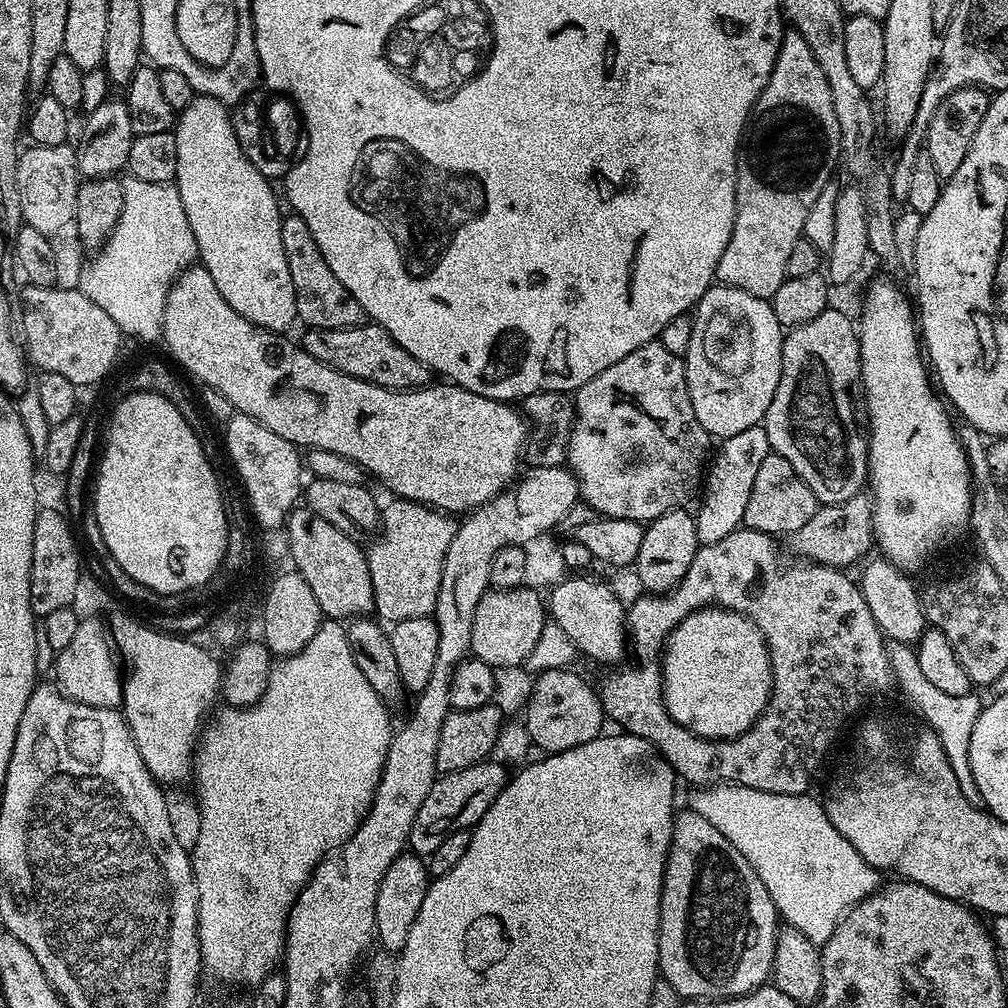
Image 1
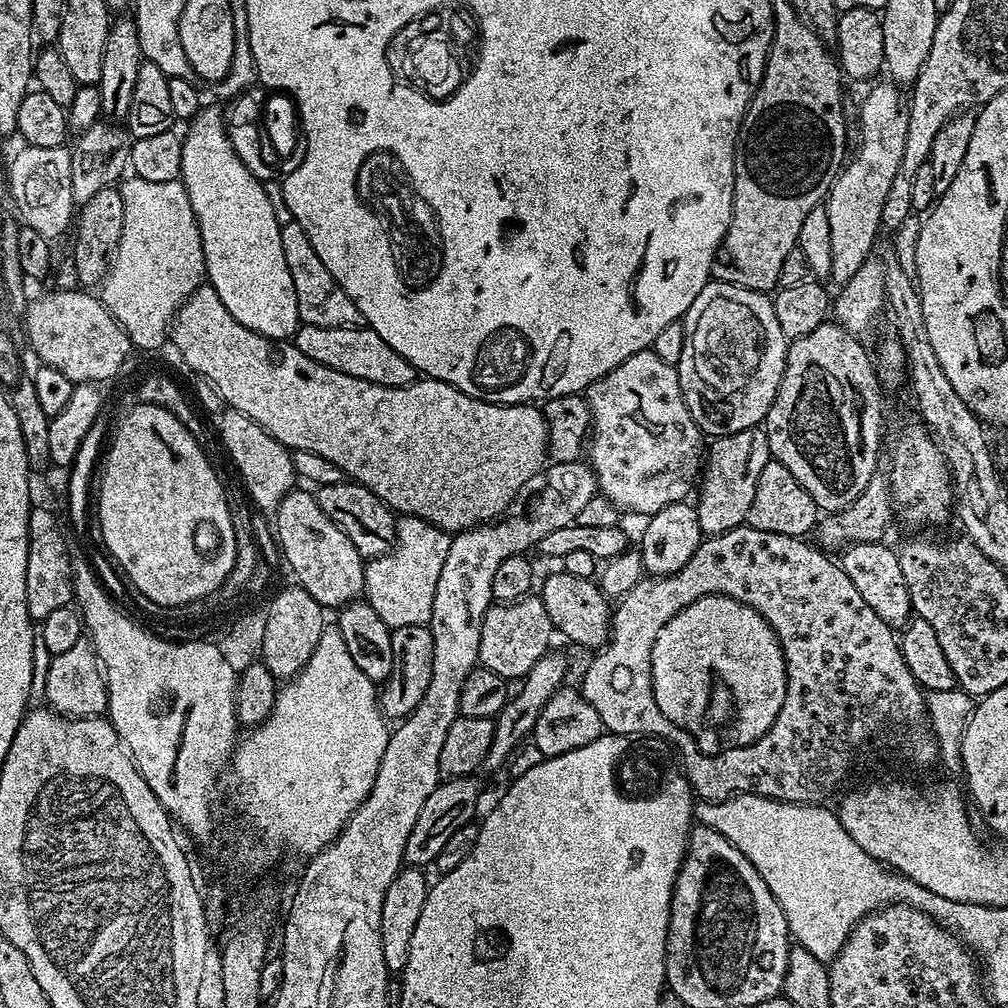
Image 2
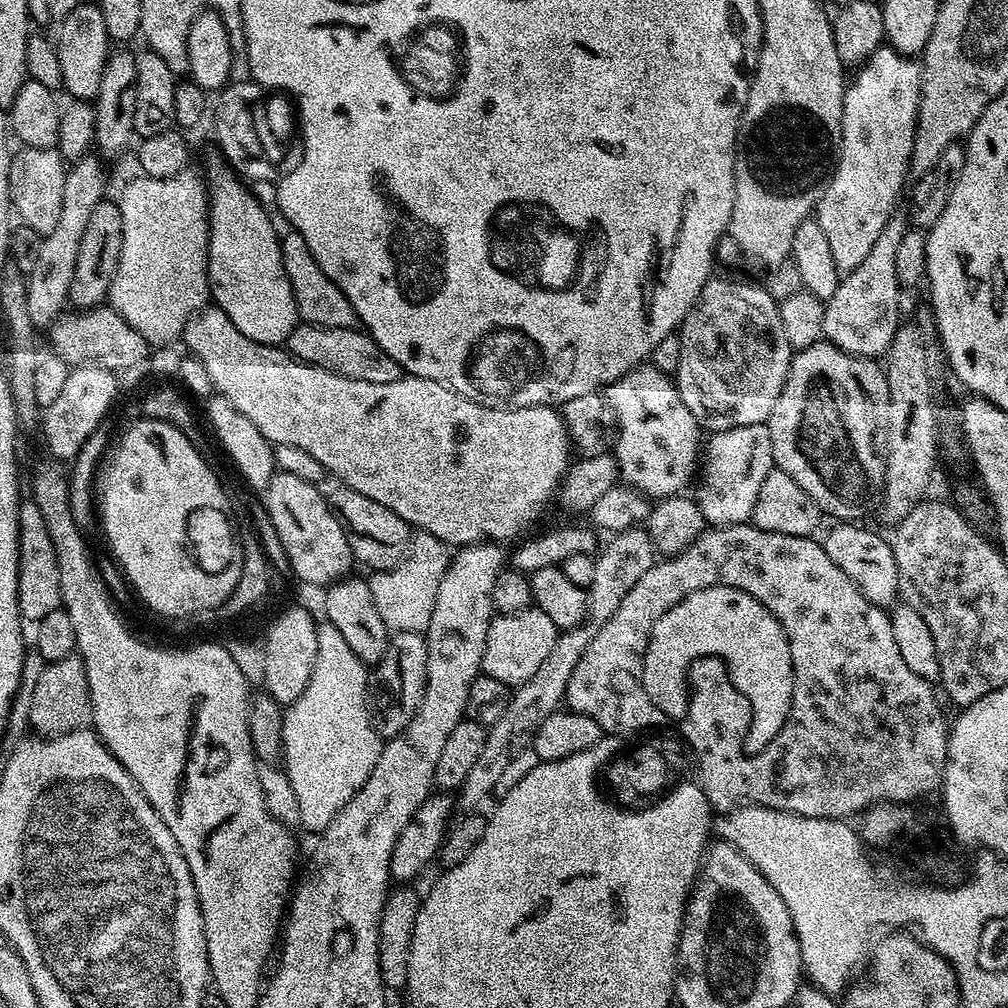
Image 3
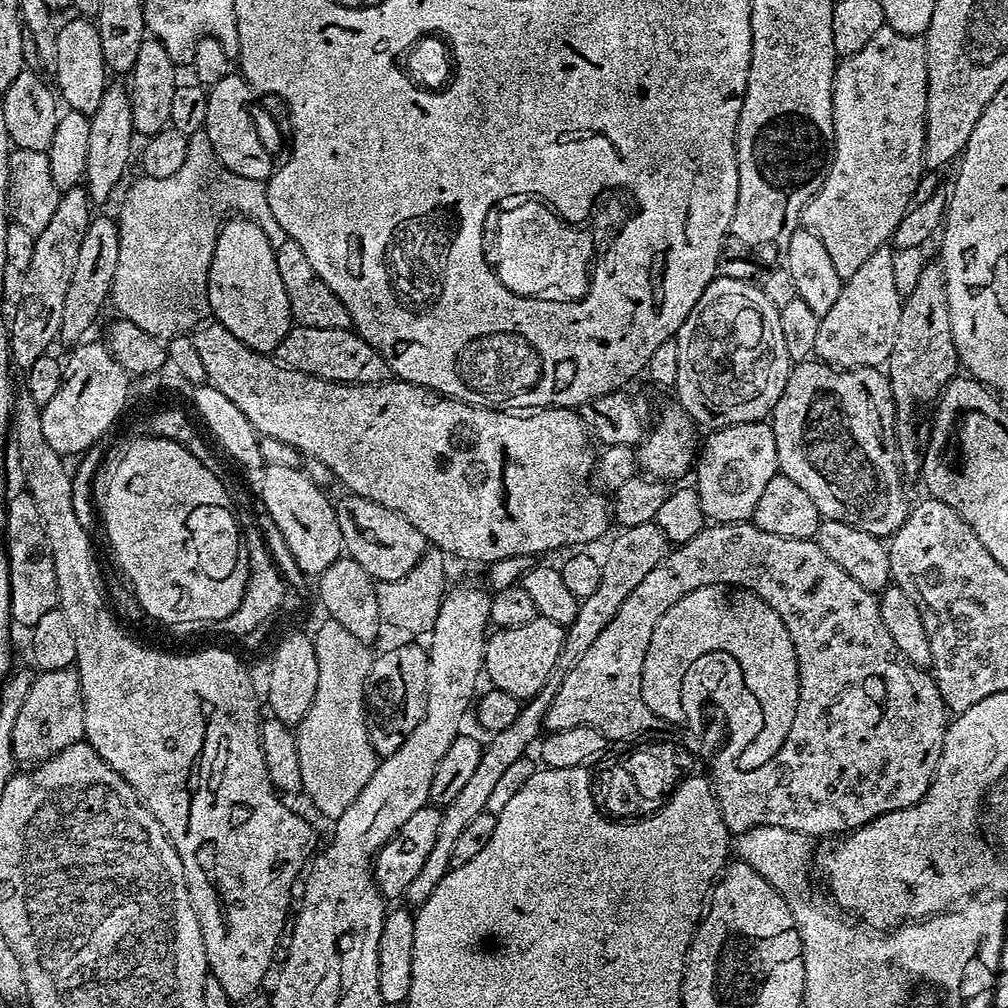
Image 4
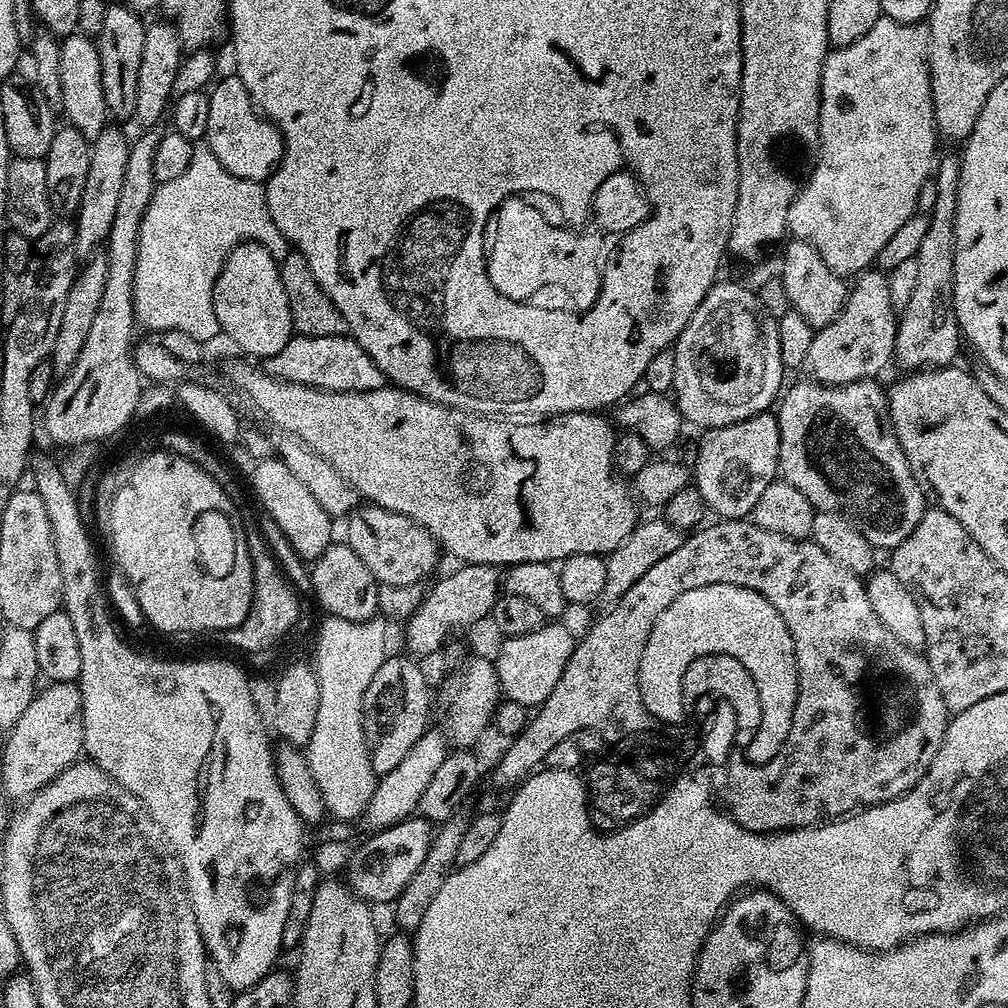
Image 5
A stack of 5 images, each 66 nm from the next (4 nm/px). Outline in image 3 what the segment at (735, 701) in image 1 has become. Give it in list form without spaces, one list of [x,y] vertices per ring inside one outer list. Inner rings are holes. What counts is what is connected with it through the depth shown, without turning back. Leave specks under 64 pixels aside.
[[[720,583],[706,590],[698,590],[690,594],[678,606],[674,606],[654,626],[650,634],[648,649],[644,655],[644,689],[646,694],[654,694],[652,684],[658,682],[658,666],[660,654],[672,654],[672,660],[688,662],[688,656],[700,656],[700,652],[720,652],[720,656],[728,656],[728,664],[732,664],[732,674],[738,676],[736,684],[750,690],[756,702],[755,731],[752,740],[756,740],[756,748],[761,751],[782,730],[786,718],[790,714],[792,695],[794,694],[794,666],[790,662],[790,642],[774,614],[762,606],[750,594],[737,588]]]

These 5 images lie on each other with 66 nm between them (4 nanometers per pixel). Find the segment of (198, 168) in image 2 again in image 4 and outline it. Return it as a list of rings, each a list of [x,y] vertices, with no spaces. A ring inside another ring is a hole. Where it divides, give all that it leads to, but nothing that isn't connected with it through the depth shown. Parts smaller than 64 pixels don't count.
[[[229,218],[224,221],[208,271],[208,306],[215,323],[230,330],[230,334],[234,334],[238,342],[250,346],[256,352],[275,353],[282,338],[286,338],[286,334],[294,326],[290,302],[286,298],[286,286],[282,286],[282,277],[278,274],[276,249],[272,247],[262,226],[258,226],[255,220]]]

